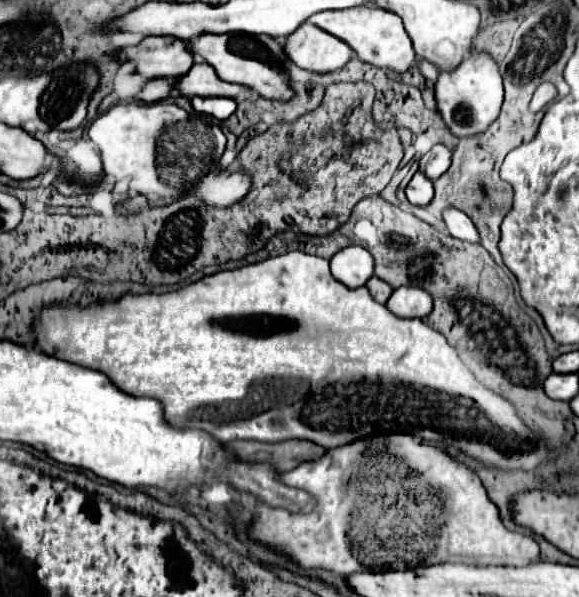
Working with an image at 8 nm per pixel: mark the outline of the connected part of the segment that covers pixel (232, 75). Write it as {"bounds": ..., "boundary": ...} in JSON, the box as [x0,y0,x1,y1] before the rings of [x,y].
{"bounds":[190,32,296,100],"boundary":[[[230,32],[230,34],[200,34],[196,40],[190,42],[190,50],[214,66],[216,74],[222,80],[244,84],[256,90],[260,96],[268,100],[292,100],[296,92],[290,88],[290,76],[286,70],[288,56],[284,46],[272,36],[256,36],[244,32]]]}

